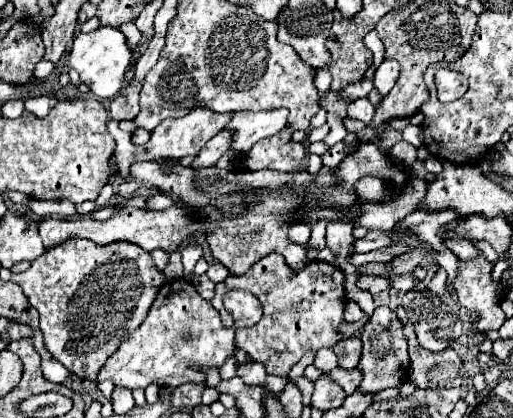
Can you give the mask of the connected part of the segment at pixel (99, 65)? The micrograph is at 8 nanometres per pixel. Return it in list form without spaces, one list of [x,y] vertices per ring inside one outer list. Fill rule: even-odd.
[[[99,27],[89,33],[77,33],[71,53],[69,53],[69,65],[79,73],[81,81],[89,85],[89,89],[101,97],[111,99],[121,87],[123,87],[123,75],[127,65],[131,63],[131,49],[127,47],[125,35],[115,27]]]

